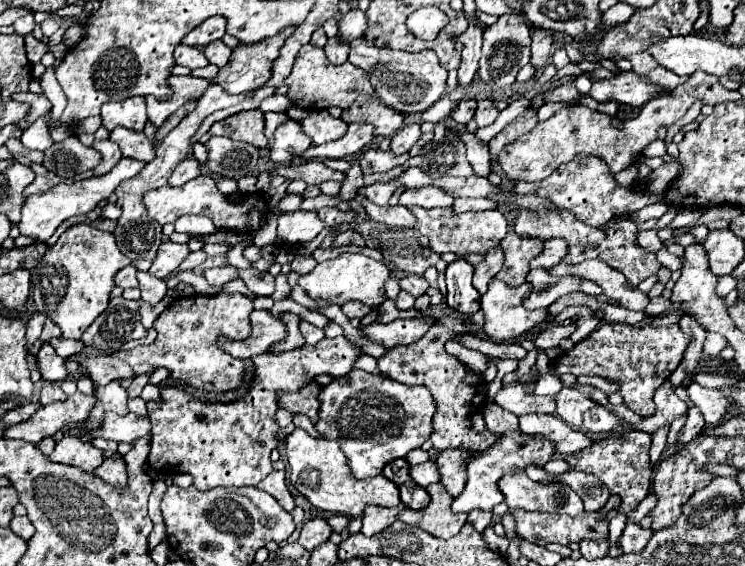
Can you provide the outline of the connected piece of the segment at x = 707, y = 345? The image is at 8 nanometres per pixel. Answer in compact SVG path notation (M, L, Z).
M707 332L703 345L703 355L707 355L707 357L717 357L725 347L727 347L727 340L721 338L719 333Z

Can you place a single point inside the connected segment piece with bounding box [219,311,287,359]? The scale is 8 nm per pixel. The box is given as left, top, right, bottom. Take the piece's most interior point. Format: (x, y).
(267, 329)

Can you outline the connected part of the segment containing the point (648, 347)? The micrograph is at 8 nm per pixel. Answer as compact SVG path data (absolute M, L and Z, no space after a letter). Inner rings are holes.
M605 323L579 341L571 351L561 353L557 357L557 375L573 373L573 375L599 375L607 381L619 383L625 405L641 417L653 413L655 403L653 395L659 385L673 373L673 369L681 363L683 353L689 345L691 337L679 329L679 325L669 327L653 327L653 325L619 325Z

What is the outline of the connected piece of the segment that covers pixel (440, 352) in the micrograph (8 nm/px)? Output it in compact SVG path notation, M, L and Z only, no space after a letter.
M445 315L445 317L437 319L437 323L427 331L427 335L423 335L423 339L419 339L407 347L389 349L387 355L383 355L379 359L379 369L383 375L387 375L399 383L425 385L431 391L431 395L437 403L431 441L437 451L443 451L443 449L461 449L467 453L485 451L499 439L499 435L495 435L491 431L483 431L483 433L473 431L471 415L475 411L479 411L481 405L485 403L487 385L485 385L483 377L475 375L469 367L459 363L453 355L449 355L443 349L443 343L453 339L453 335L457 335L457 333L469 333L469 329L463 325L463 321L457 315Z

